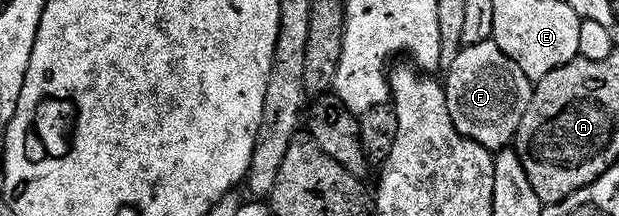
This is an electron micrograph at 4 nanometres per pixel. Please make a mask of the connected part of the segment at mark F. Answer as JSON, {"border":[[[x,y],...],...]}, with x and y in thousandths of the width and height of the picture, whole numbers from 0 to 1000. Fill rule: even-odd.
{"border":[[[796,190],[748,213],[737,264],[737,301],[719,333],[717,398],[730,579],[737,579],[750,634],[788,685],[793,708],[829,667],[830,625],[840,597],[840,560],[847,560],[847,523],[853,523],[864,407],[847,319],[840,319],[840,301],[834,301],[834,282],[816,255]]]}

